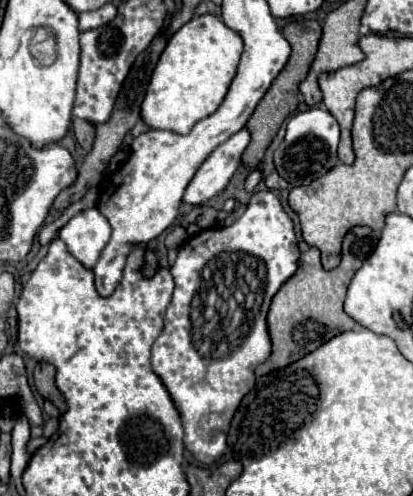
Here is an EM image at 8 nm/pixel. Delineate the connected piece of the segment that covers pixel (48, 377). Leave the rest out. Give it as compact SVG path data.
M38 363L36 365L36 369L34 369L34 385L36 385L38 393L44 399L54 401L54 405L58 409L66 409L66 401L64 401L60 389L54 383L54 377L56 377L56 367L54 365L48 365L48 363Z

